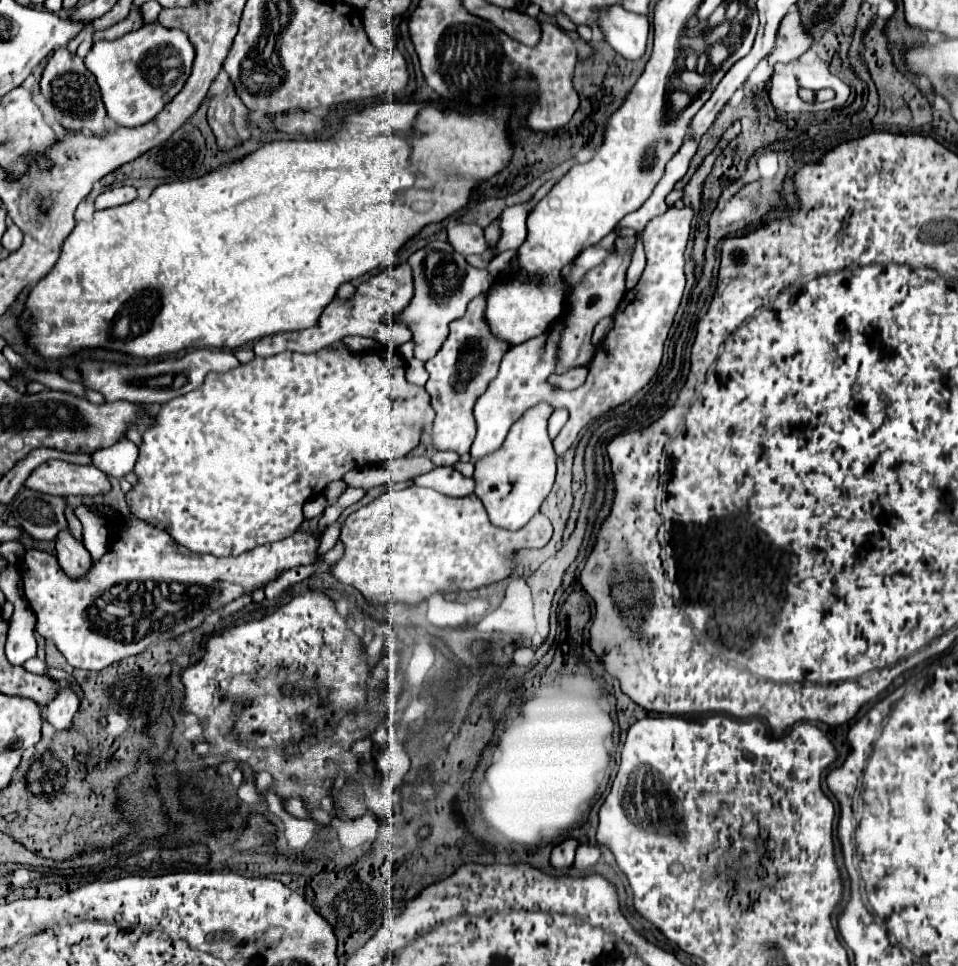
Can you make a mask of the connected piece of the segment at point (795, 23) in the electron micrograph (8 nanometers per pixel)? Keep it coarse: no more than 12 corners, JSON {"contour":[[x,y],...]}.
{"contour":[[789,12],[777,30],[769,64],[797,60],[811,46],[799,12]]}

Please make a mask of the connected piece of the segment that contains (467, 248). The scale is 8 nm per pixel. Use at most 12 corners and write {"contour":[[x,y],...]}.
{"contour":[[449,224],[449,244],[469,256],[487,248],[477,224]]}

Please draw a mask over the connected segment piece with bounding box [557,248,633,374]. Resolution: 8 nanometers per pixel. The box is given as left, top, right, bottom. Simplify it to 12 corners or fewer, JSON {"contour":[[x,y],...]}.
{"contour":[[609,250],[561,318],[557,374],[593,358],[593,328],[625,296],[629,254]]}

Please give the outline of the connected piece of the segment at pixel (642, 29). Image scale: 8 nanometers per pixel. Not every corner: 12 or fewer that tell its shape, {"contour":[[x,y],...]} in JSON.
{"contour":[[609,6],[597,28],[627,60],[645,52],[643,14]]}

